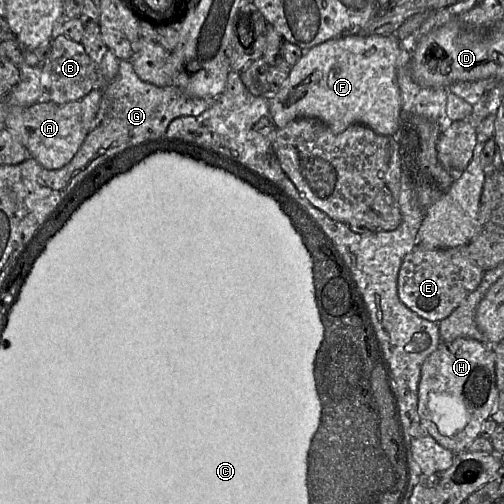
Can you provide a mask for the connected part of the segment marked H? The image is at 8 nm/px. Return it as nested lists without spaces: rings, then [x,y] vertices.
[[[459,338],[450,343],[442,343],[426,359],[421,369],[418,385],[417,419],[444,448],[458,454],[468,450],[470,444],[480,437],[483,423],[490,418],[497,401],[497,377],[493,347],[471,338]]]

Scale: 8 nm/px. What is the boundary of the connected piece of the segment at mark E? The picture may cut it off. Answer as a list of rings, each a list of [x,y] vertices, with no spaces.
[[[417,244],[401,264],[397,292],[400,301],[420,317],[439,323],[480,285],[485,271],[470,257],[468,246],[429,250]]]

